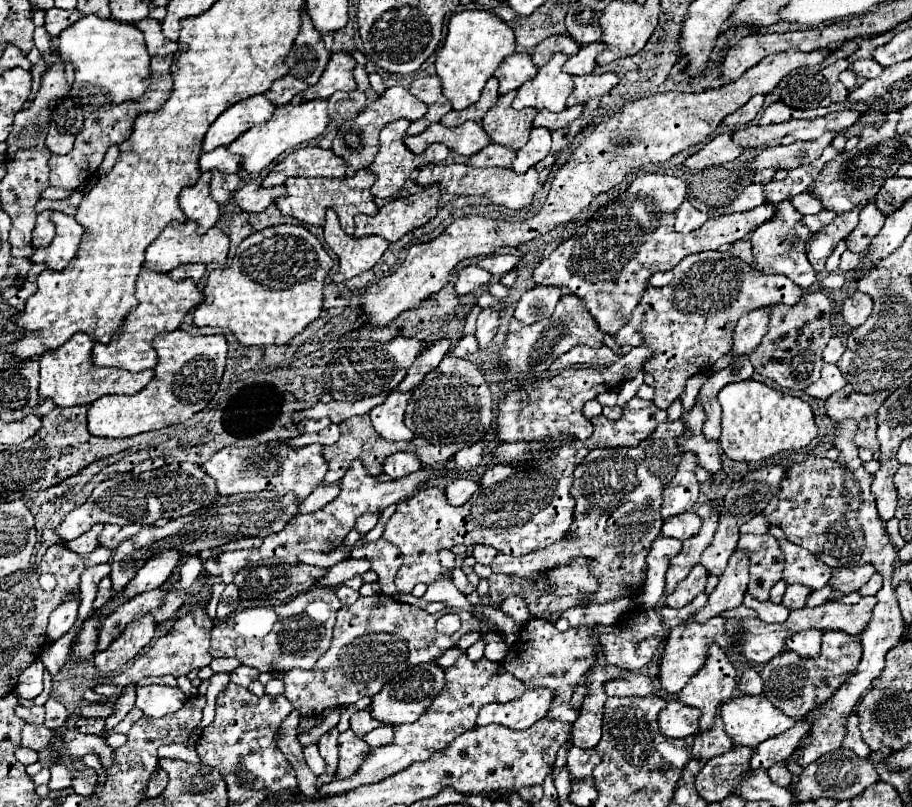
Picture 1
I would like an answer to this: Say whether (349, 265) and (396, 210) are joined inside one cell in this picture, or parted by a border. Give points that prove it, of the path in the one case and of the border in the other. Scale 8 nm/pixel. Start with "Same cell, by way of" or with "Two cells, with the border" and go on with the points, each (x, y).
Two cells, with the border (353, 235), (356, 236), (356, 238), (378, 235), (379, 237), (382, 237), (384, 238), (384, 240), (387, 240), (389, 243), (391, 243)

